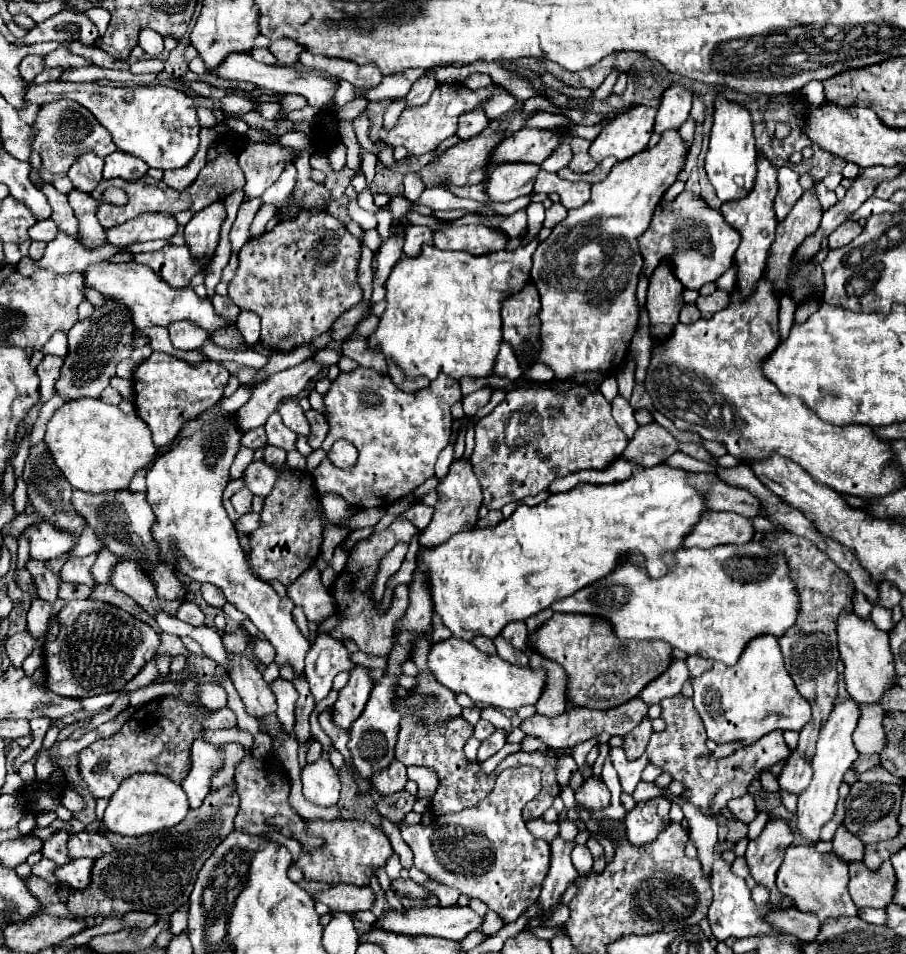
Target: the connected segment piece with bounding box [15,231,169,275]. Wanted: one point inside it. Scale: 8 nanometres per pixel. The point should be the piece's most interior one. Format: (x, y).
(69, 256)

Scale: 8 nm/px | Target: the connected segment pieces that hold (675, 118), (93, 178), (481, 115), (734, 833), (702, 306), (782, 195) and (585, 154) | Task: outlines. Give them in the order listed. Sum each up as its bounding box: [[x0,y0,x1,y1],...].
[[655,83,693,135],[67,153,103,193],[457,109,489,139],[717,817,747,841],[697,291,729,317],[775,167,803,221],[569,137,595,173]]

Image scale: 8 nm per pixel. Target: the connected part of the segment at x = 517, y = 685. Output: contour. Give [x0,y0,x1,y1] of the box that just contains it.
[429,637,547,711]

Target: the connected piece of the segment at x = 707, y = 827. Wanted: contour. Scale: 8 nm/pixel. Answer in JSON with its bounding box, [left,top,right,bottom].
[673,795,717,873]

